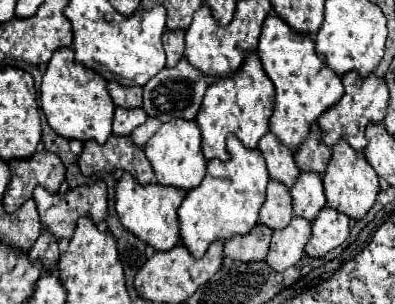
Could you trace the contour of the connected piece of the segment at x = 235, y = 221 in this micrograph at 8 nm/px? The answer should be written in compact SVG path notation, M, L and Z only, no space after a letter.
M237 136L227 138L227 152L227 162L221 162L217 158L209 160L207 176L197 188L187 192L179 208L181 242L195 258L203 258L209 244L217 238L229 240L237 234L247 234L257 224L259 208L265 202L269 172L265 166L265 158L261 158L261 152L257 148L249 150Z

